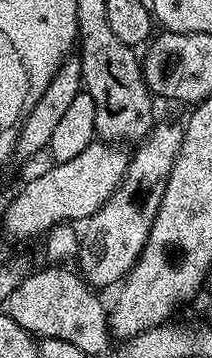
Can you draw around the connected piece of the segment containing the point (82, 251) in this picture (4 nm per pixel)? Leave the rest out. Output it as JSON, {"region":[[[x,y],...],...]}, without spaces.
{"region":[[[155,121],[150,134],[137,147],[129,159],[126,175],[116,192],[91,217],[85,219],[80,230],[76,255],[77,269],[91,287],[121,283],[129,274],[136,260],[142,255],[144,244],[150,235],[160,200],[164,200],[164,188],[172,172],[172,164],[180,152],[183,123]]]}

